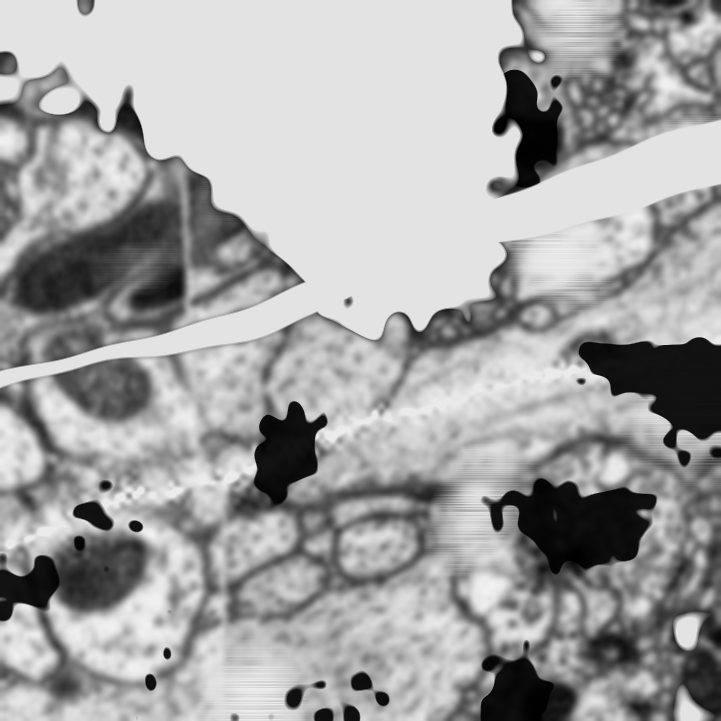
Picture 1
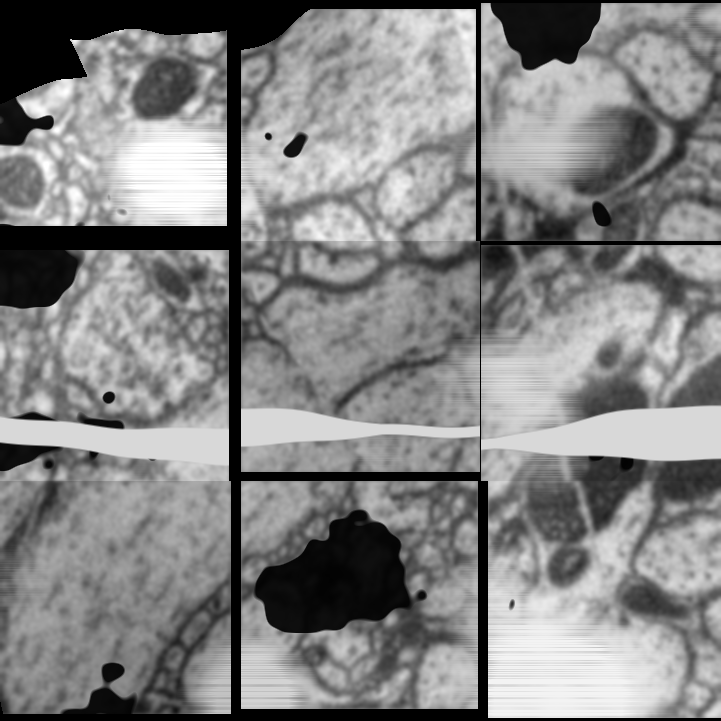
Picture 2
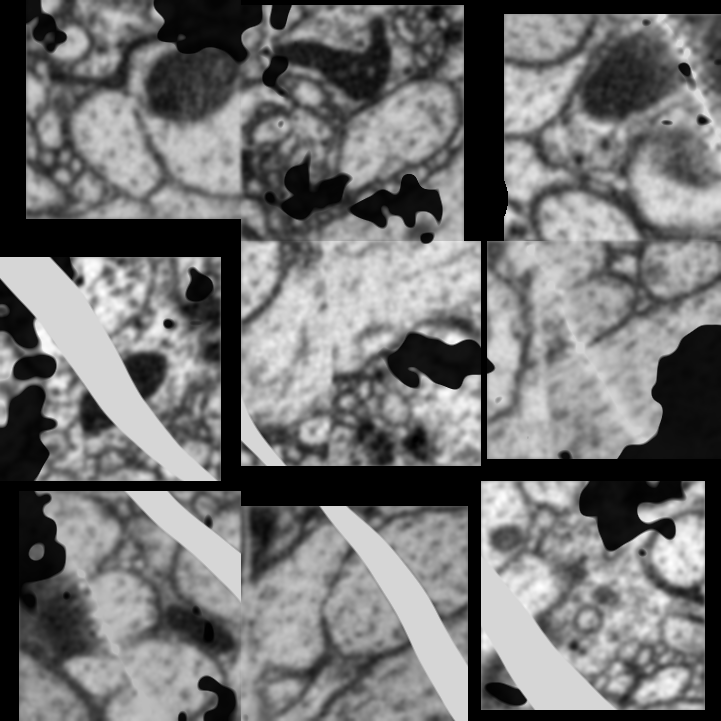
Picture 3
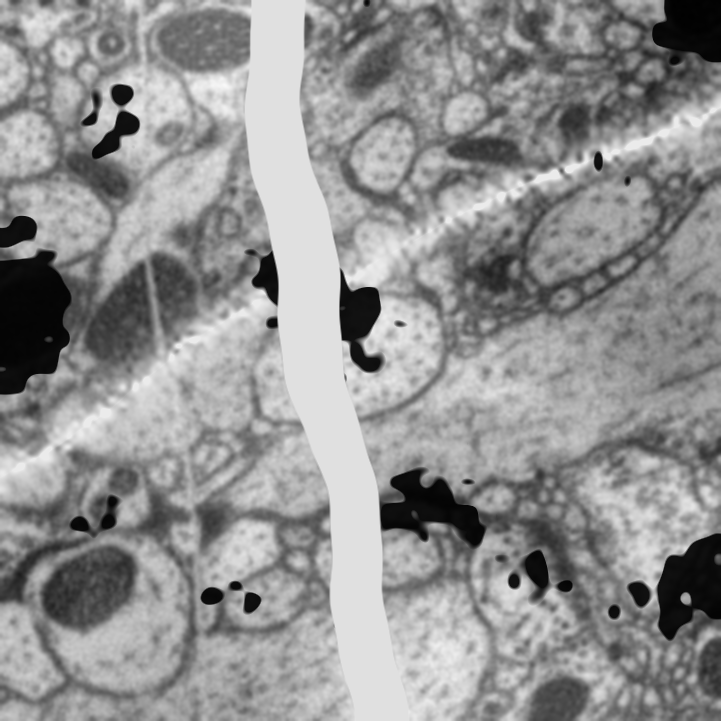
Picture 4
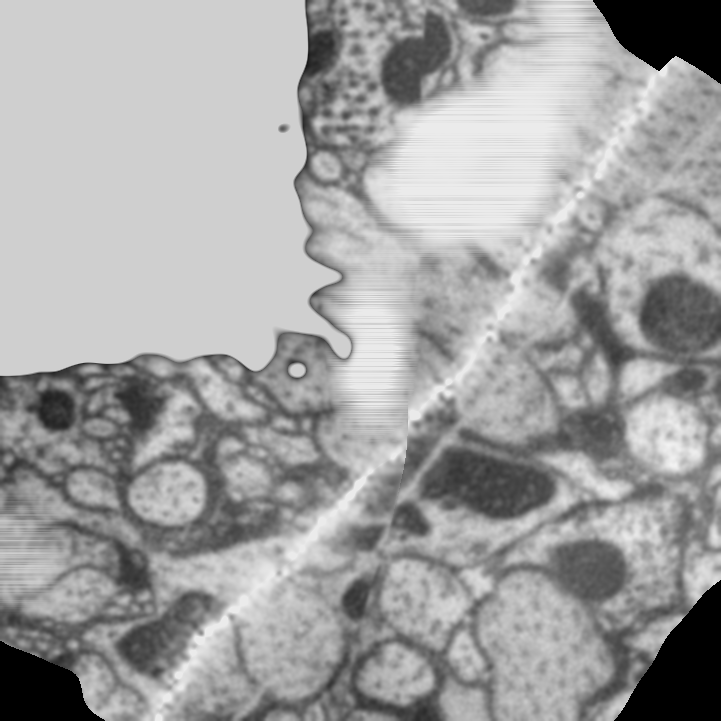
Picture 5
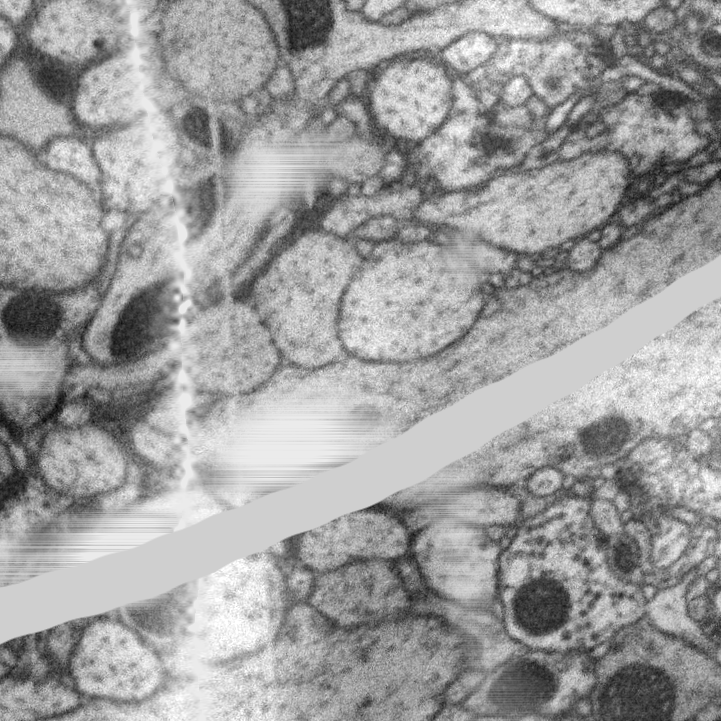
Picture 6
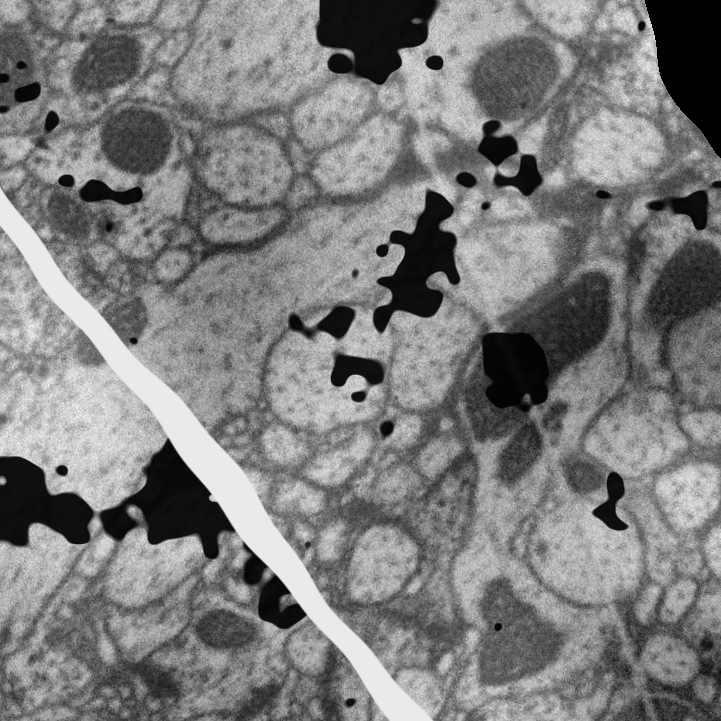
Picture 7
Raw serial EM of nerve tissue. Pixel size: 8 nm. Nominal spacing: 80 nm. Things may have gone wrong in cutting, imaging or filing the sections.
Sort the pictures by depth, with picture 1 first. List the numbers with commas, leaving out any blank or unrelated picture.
1, 3, 4, 2, 7, 5, 6

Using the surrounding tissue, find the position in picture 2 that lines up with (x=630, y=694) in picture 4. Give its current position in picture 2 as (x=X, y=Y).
(x=106, y=146)

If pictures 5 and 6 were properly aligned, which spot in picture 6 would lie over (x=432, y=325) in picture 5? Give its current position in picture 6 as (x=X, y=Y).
(x=320, y=377)

